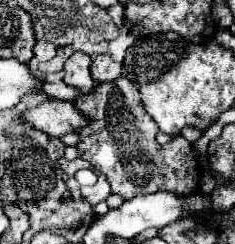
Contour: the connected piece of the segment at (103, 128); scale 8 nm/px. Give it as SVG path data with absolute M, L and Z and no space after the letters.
M127 77L95 85L87 95L75 101L75 109L89 119L89 123L77 131L81 139L77 145L79 157L87 159L95 171L109 179L115 195L121 195L127 201L141 193L167 189L189 195L199 189L199 165L191 143L185 139L175 139L177 145L161 147L155 141L157 123L151 115L147 115L139 89Z

